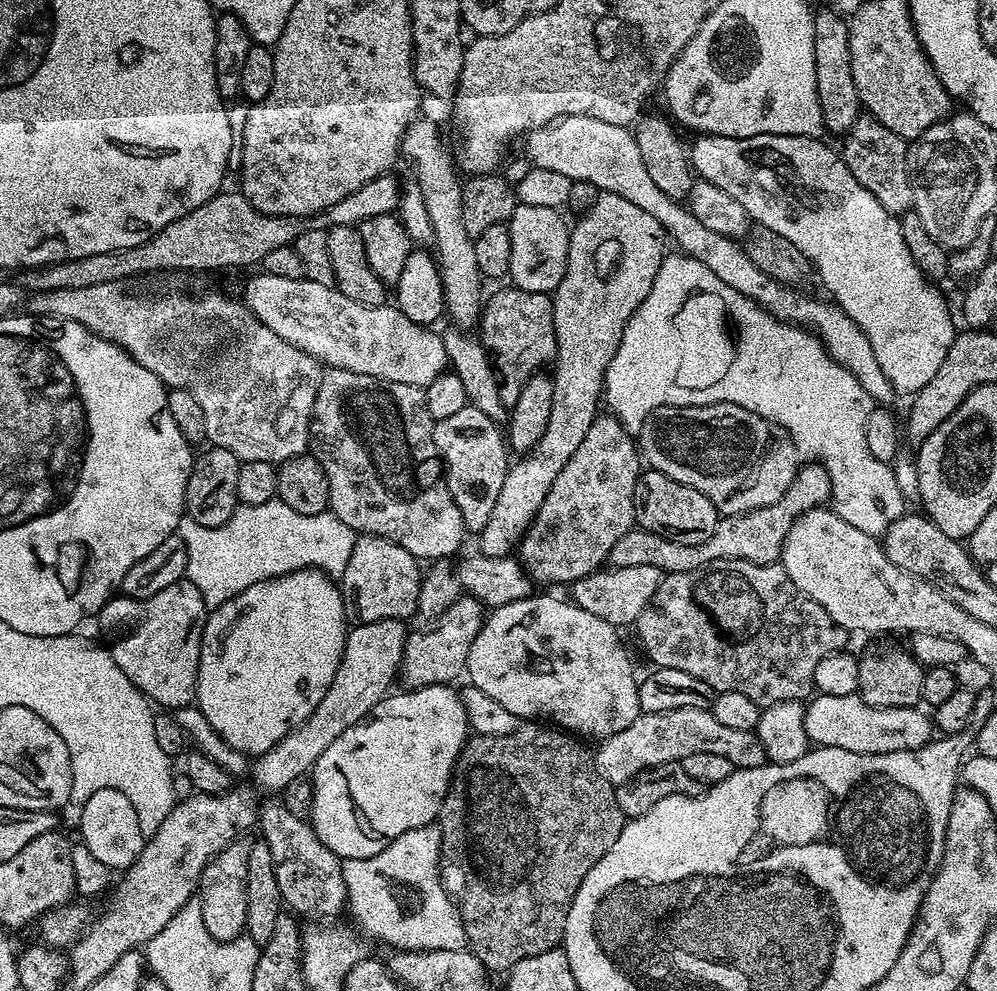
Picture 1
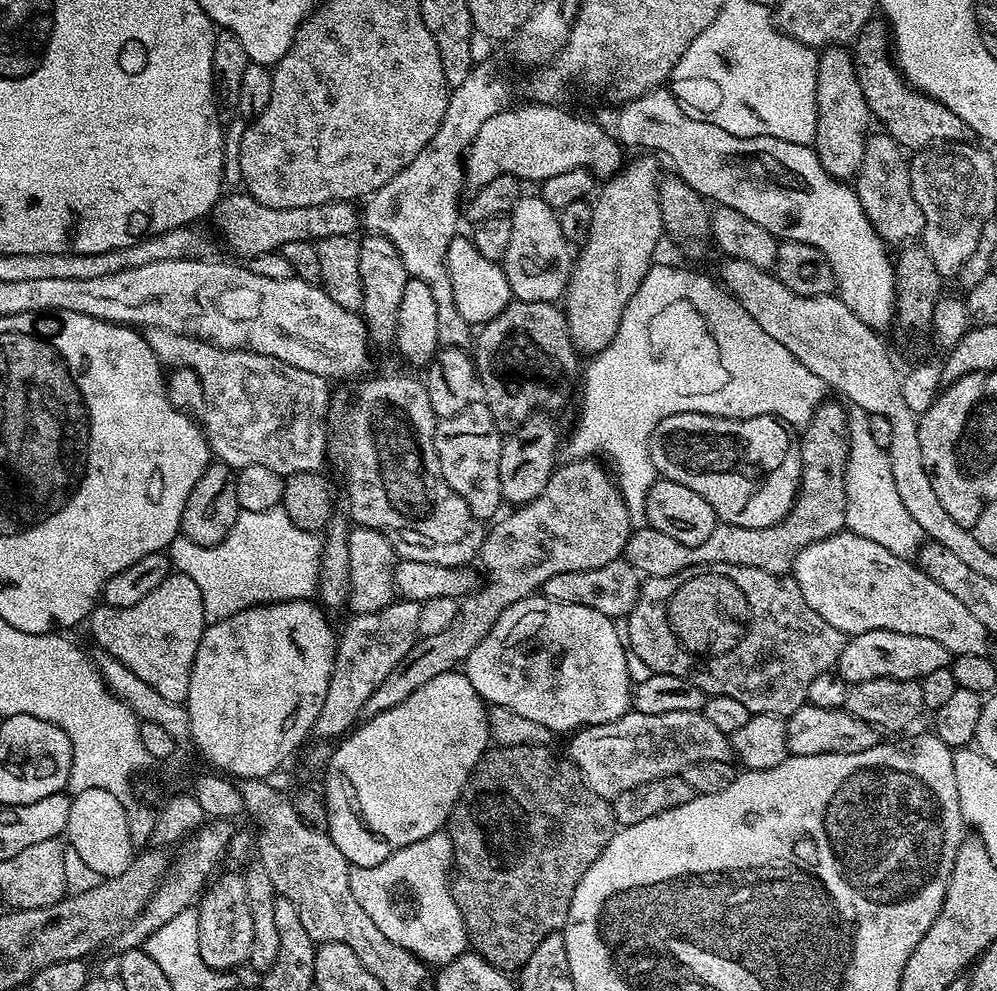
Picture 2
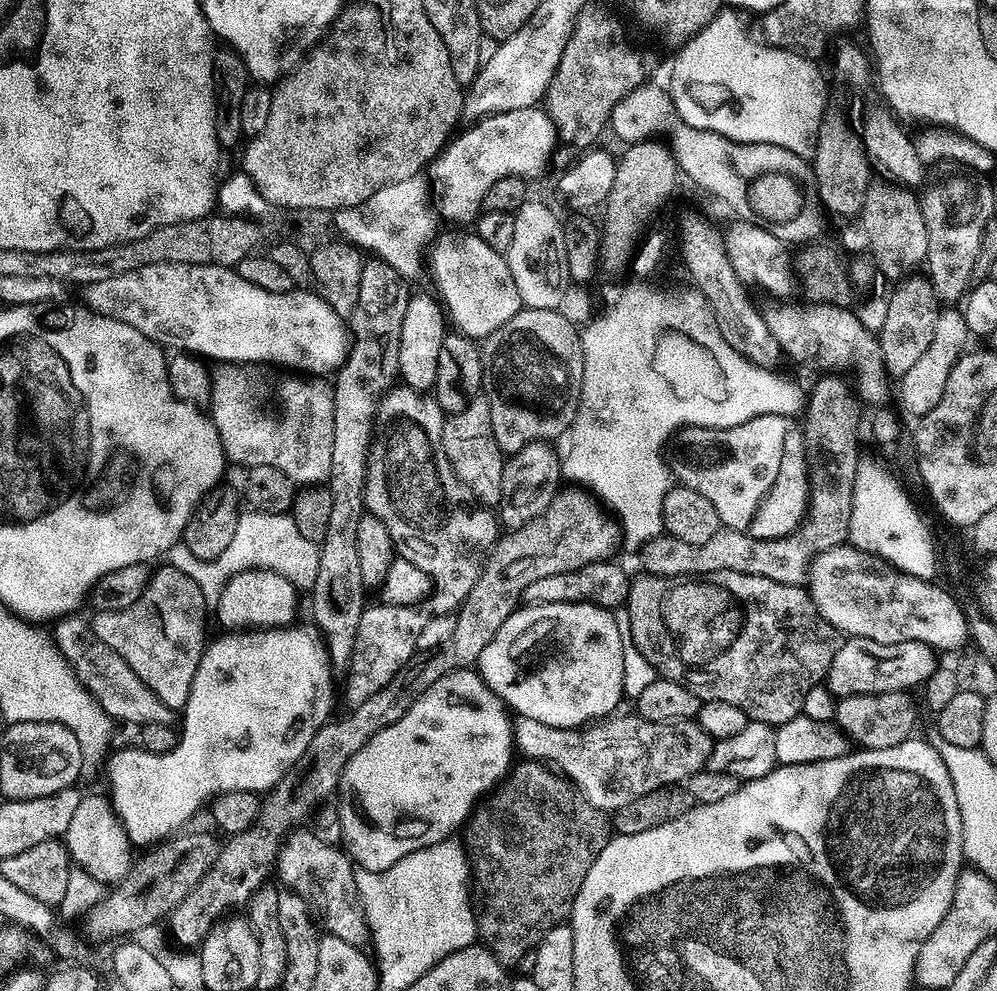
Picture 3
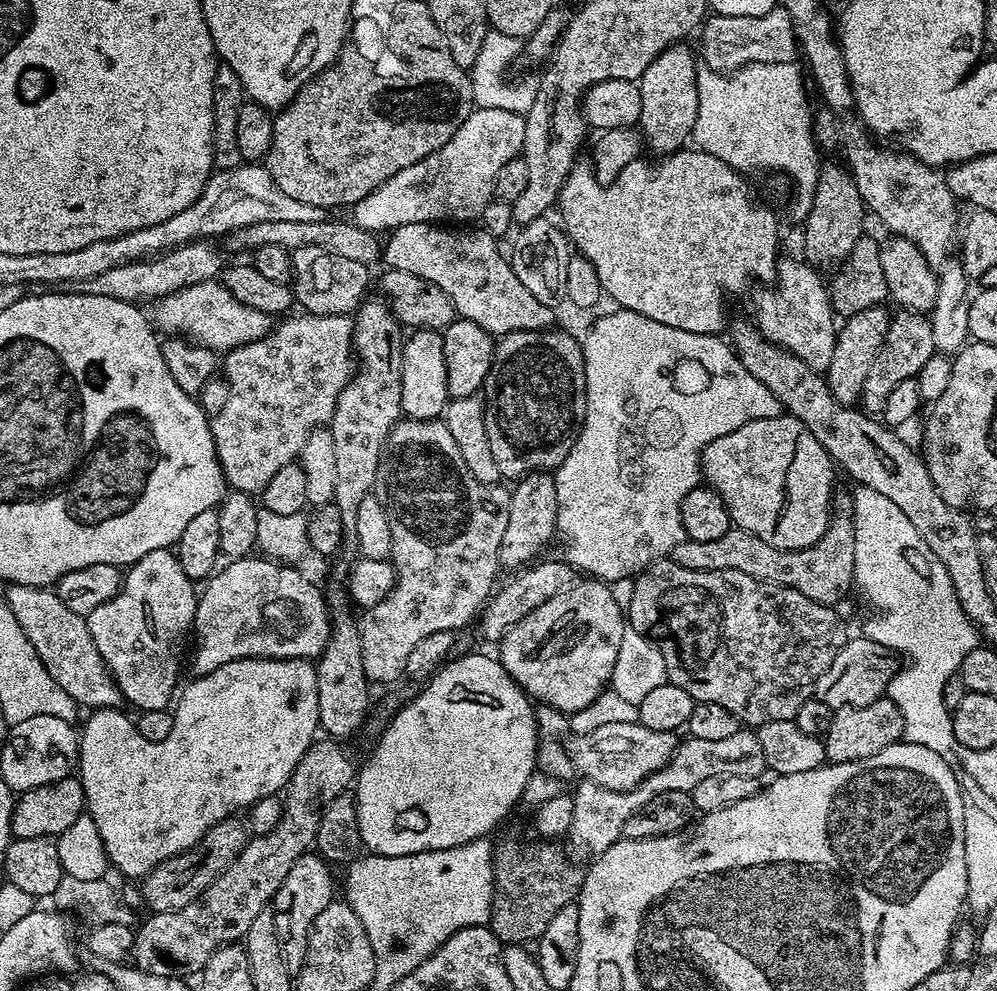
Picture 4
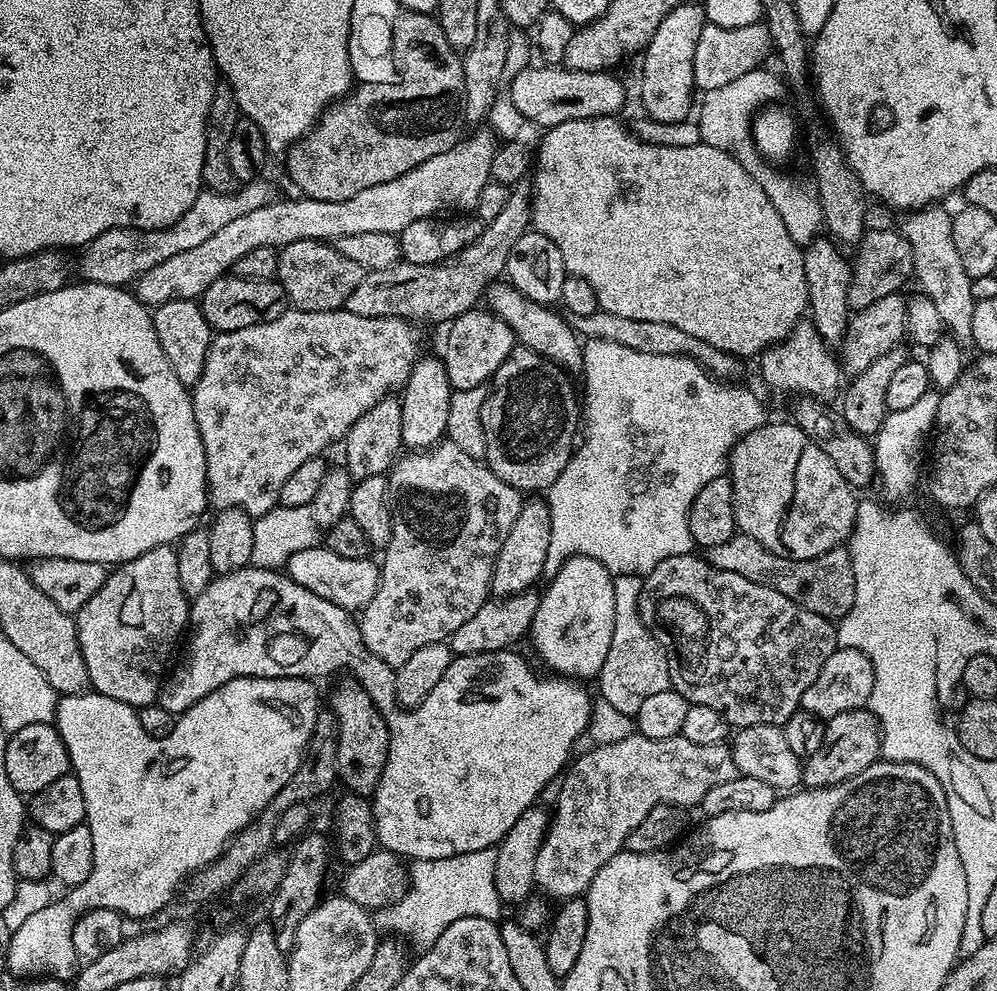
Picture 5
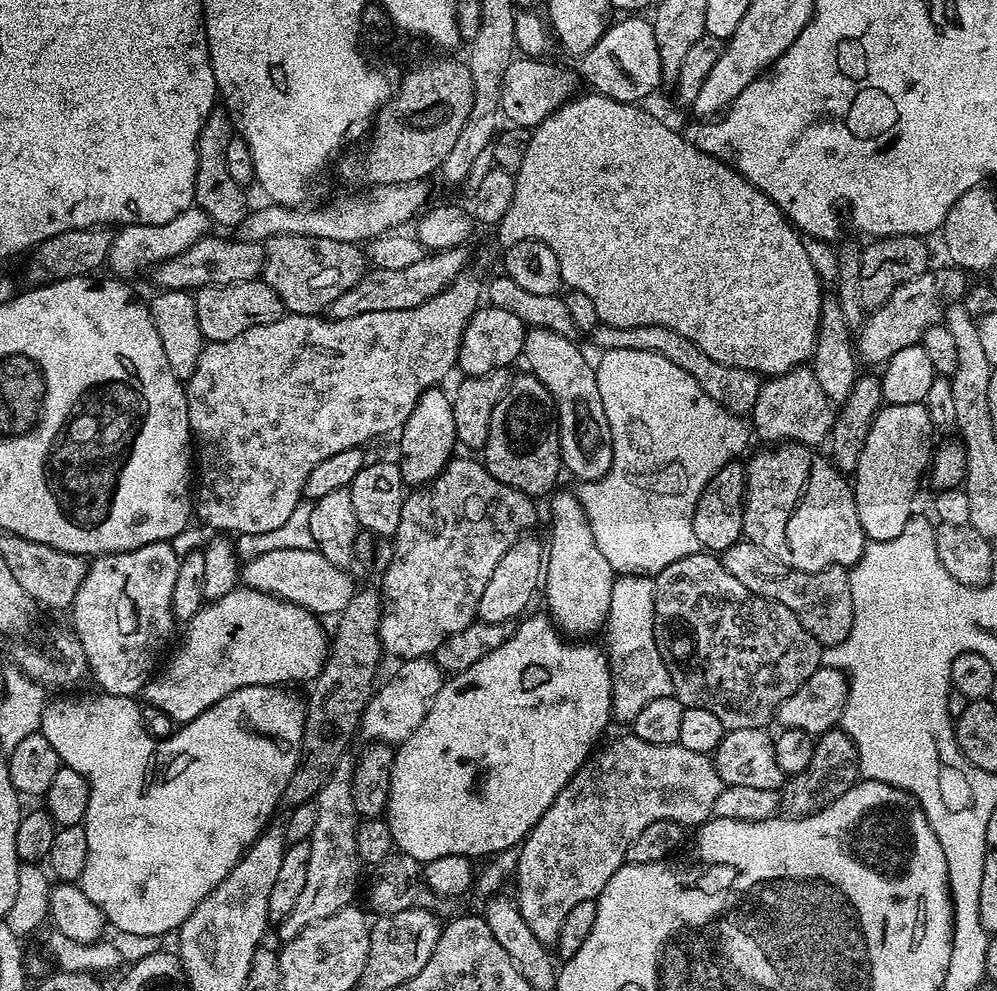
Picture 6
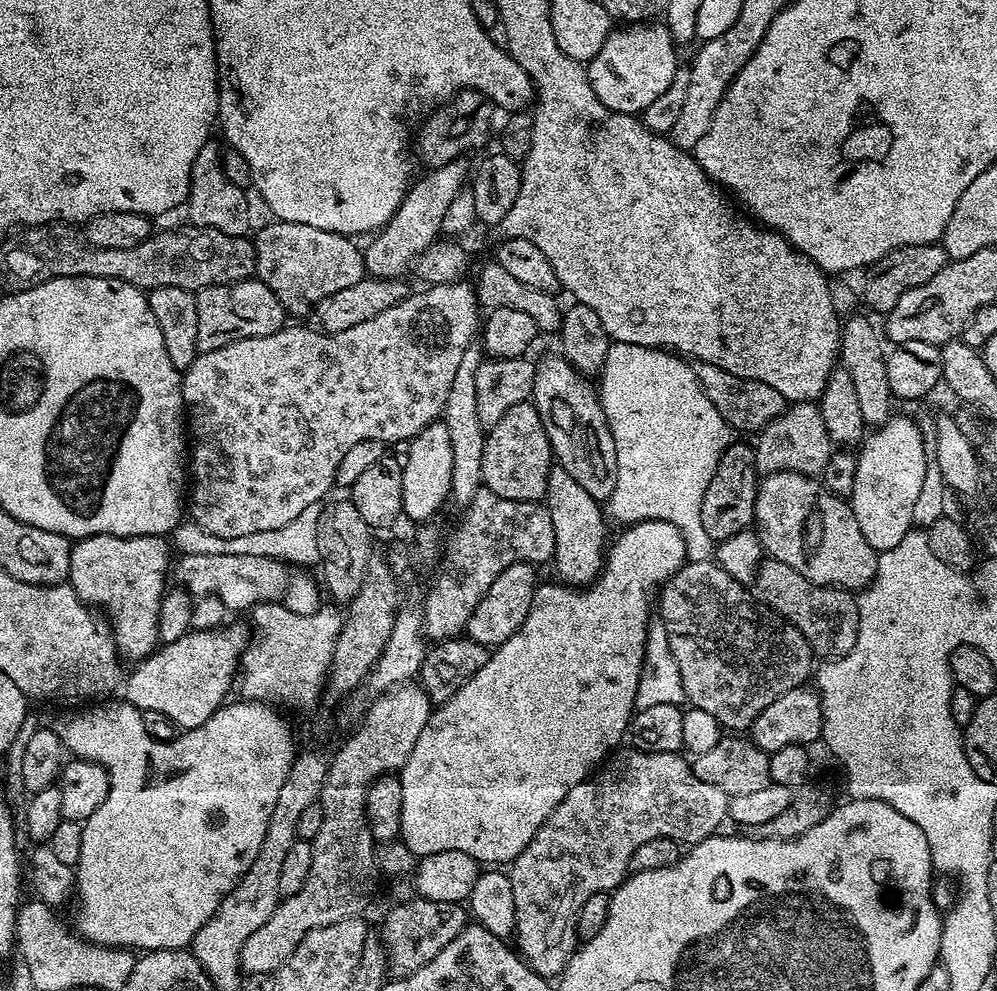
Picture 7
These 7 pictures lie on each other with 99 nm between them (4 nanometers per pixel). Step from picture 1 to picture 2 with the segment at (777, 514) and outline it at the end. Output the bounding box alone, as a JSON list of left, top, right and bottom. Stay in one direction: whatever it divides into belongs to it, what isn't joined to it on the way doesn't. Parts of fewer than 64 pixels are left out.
[623,402,848,577]

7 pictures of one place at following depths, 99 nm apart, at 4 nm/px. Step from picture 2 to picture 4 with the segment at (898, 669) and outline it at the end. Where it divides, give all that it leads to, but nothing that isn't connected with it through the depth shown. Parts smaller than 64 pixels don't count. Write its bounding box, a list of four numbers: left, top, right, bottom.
[814,638,898,710]

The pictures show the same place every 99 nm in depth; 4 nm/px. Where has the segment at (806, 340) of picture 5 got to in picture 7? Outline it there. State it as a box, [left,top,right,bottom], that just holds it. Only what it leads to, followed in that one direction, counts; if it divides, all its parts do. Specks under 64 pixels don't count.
[754,402,834,477]

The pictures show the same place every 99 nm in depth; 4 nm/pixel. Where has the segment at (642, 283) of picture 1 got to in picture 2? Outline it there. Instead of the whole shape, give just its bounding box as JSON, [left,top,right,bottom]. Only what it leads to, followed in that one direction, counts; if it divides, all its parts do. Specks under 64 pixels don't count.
[562,154,664,354]

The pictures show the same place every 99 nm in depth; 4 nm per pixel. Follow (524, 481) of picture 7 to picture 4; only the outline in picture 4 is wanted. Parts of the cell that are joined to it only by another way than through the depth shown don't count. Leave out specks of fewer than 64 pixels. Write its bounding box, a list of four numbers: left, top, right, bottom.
[482,329,584,478]

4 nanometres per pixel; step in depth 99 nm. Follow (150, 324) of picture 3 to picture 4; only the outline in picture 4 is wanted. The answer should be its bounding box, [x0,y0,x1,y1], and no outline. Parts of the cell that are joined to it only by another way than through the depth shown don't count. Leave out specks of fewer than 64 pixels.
[150,279,274,354]

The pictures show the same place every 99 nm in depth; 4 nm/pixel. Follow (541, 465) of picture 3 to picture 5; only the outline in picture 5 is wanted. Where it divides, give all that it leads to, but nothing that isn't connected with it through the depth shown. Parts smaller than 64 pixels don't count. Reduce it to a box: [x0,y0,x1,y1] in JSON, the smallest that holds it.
[491,498,550,598]

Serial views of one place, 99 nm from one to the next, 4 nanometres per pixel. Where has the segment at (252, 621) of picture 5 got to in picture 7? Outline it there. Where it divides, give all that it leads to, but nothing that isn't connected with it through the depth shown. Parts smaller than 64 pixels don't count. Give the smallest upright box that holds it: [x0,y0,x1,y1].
[123,626,249,731]

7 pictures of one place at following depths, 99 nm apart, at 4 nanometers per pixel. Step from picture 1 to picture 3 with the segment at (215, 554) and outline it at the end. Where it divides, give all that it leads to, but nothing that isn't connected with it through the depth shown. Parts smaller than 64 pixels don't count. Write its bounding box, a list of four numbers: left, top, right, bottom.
[166,510,319,606]

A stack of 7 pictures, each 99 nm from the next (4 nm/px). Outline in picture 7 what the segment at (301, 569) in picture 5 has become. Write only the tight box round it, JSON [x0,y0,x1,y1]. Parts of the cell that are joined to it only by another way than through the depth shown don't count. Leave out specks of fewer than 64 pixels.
[174,554,322,614]

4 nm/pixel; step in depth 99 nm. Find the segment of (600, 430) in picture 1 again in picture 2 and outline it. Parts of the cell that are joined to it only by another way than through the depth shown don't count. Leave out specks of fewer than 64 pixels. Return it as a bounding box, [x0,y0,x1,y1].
[365,458,632,717]

